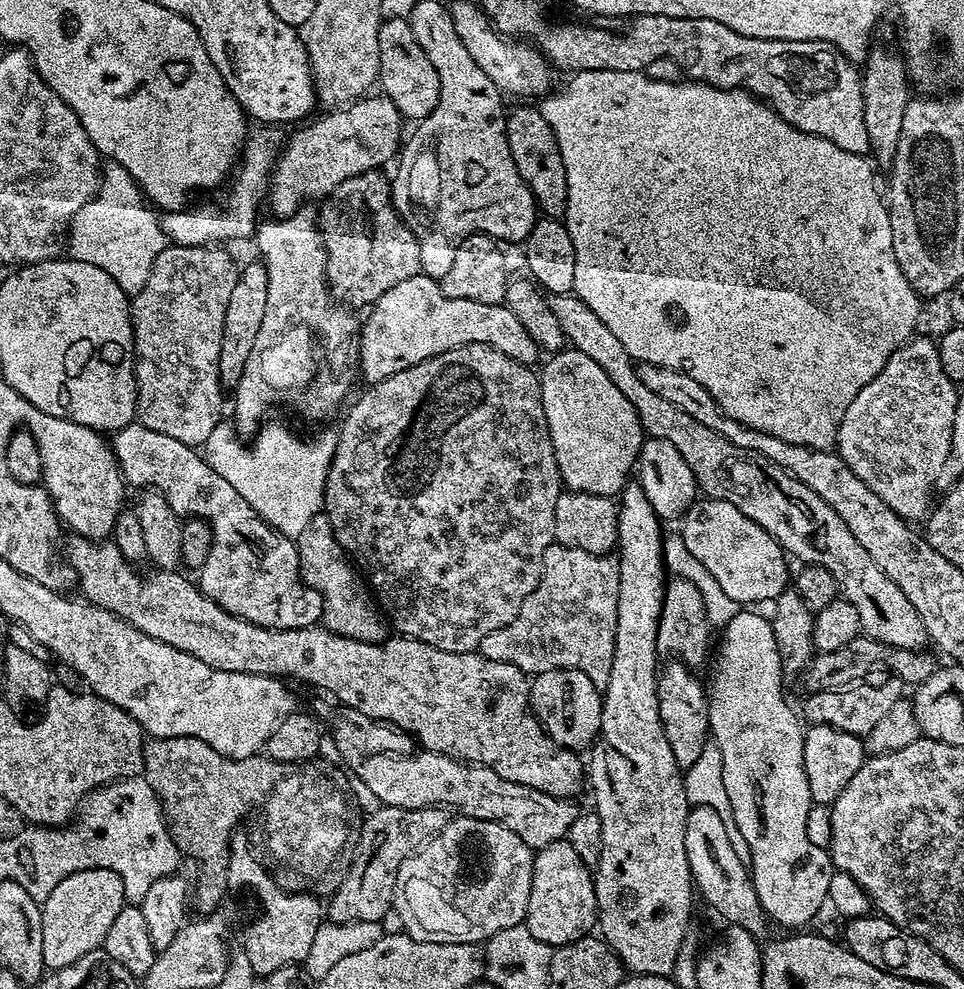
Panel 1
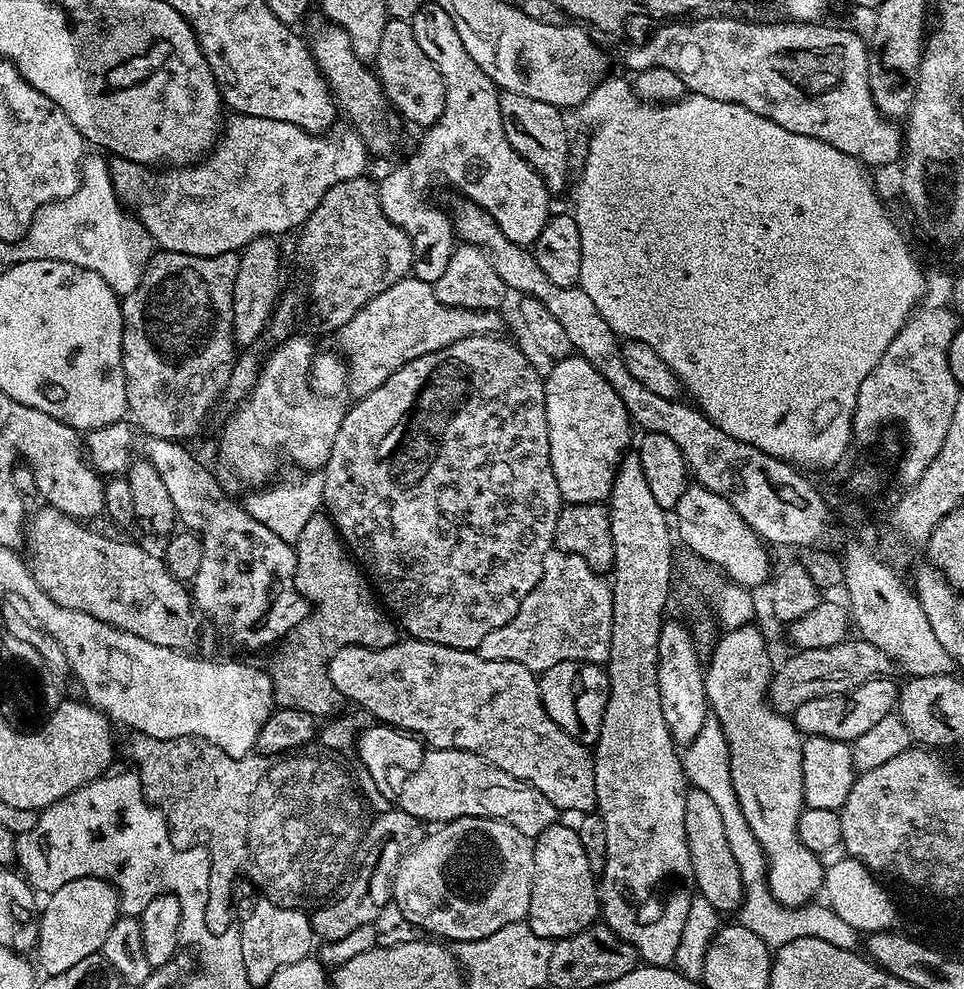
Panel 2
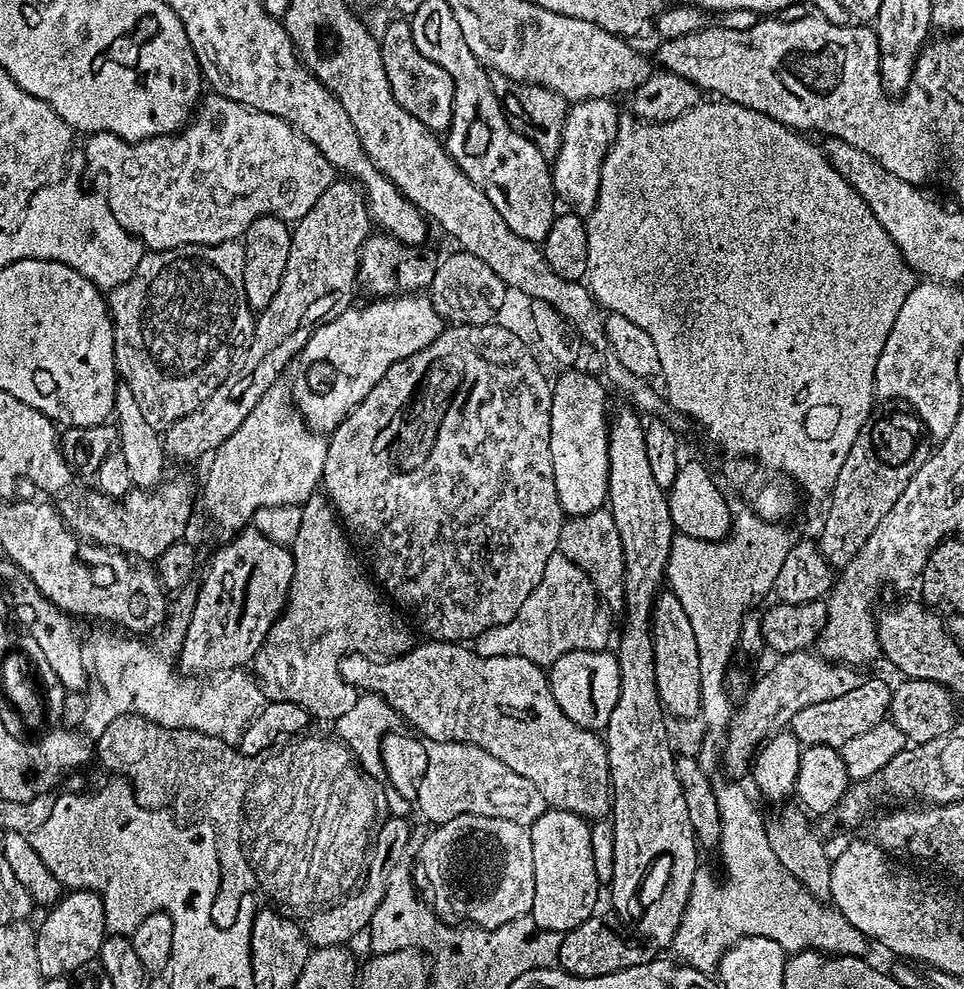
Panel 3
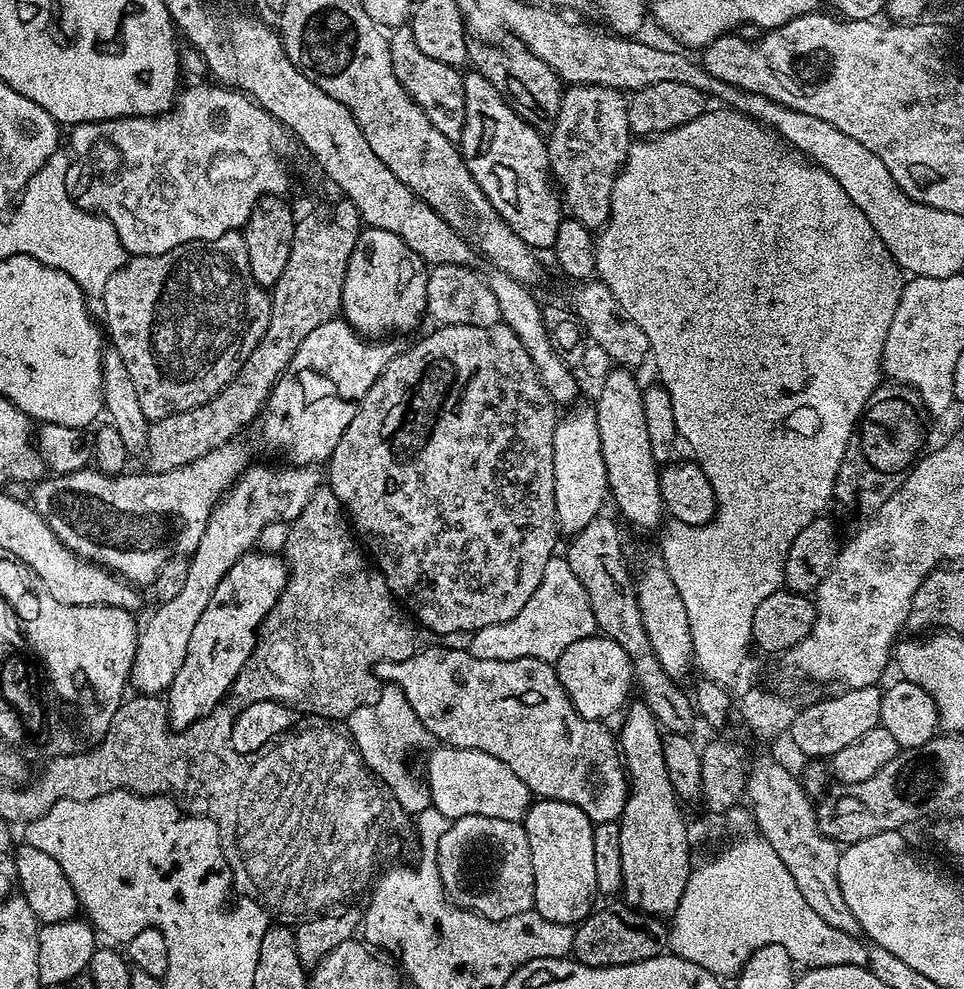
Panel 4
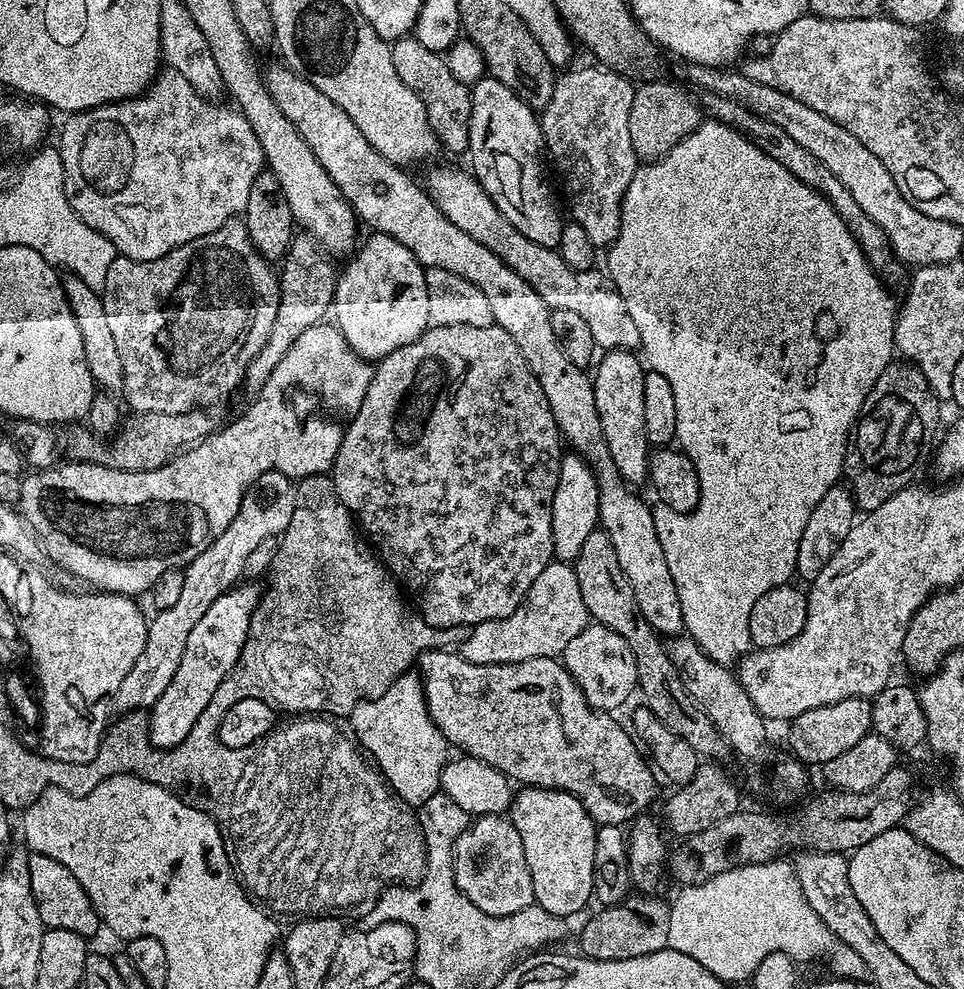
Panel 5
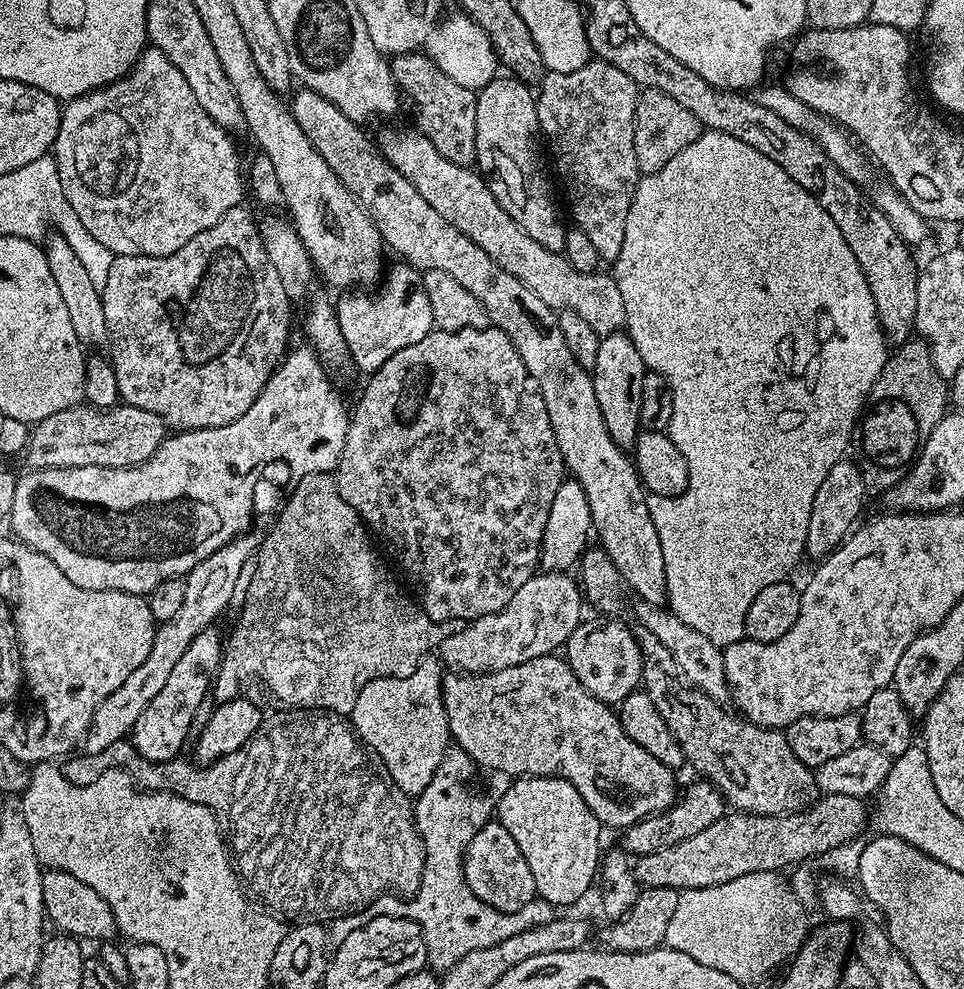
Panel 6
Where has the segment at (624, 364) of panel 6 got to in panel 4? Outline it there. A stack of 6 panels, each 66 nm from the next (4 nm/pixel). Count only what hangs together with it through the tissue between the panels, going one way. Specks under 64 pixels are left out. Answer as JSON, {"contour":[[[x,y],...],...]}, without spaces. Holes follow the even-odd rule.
{"contour":[[[616,366],[611,369],[613,372],[600,384],[600,393],[596,396],[594,411],[598,422],[598,442],[602,462],[606,462],[606,478],[608,479],[608,491],[611,503],[616,503],[616,508],[636,528],[648,532],[651,528],[659,529],[666,513],[662,494],[660,493],[660,468],[650,454],[650,438],[646,431],[646,410],[642,410],[642,398],[644,388],[635,380],[633,373],[623,366]]]}

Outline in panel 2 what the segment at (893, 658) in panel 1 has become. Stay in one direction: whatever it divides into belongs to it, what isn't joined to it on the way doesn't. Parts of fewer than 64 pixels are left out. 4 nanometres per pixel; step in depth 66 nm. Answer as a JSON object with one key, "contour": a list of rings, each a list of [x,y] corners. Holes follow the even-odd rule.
{"contour":[[[847,638],[838,645],[824,649],[802,649],[772,673],[772,685],[768,698],[773,708],[781,714],[791,714],[802,702],[810,698],[841,696],[843,692],[862,686],[867,680],[879,680],[893,675],[894,665],[890,657],[882,654],[878,646],[859,638]]]}

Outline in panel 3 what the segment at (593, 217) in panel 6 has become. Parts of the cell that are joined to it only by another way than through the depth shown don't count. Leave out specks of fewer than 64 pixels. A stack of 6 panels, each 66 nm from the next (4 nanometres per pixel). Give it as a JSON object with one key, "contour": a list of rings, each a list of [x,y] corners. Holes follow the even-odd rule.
{"contour":[[[611,99],[578,100],[569,107],[562,130],[562,146],[551,161],[552,189],[567,211],[587,217],[594,210],[600,189],[600,171],[609,146],[614,142],[621,113]]]}

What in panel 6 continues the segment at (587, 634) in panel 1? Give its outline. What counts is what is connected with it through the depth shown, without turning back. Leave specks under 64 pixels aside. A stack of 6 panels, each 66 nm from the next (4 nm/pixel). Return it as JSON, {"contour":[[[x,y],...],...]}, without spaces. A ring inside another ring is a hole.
{"contour":[[[545,572],[532,576],[518,589],[518,594],[510,598],[510,602],[502,610],[494,614],[486,614],[482,618],[465,623],[450,638],[440,643],[438,655],[449,664],[449,669],[460,674],[477,672],[497,672],[510,666],[518,666],[522,662],[530,662],[539,656],[550,656],[557,651],[556,647],[567,645],[570,634],[580,625],[582,613],[582,589],[571,575],[563,572]]]}

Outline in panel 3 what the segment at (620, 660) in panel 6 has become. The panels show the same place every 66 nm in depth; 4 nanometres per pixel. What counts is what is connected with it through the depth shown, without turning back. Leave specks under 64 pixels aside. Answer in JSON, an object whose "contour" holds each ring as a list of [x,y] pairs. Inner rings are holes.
{"contour":[[[574,650],[570,654],[562,654],[562,658],[555,660],[547,669],[547,674],[554,702],[558,702],[558,710],[562,710],[570,722],[589,730],[607,728],[610,714],[614,714],[614,702],[618,702],[620,685],[615,651]]]}

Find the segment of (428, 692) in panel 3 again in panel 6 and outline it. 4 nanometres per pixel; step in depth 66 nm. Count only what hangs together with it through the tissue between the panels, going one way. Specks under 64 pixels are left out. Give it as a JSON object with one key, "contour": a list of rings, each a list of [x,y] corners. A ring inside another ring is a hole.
{"contour":[[[556,654],[539,656],[497,672],[448,674],[452,676],[442,680],[442,689],[455,747],[462,749],[473,765],[505,772],[508,778],[557,776],[570,782],[605,829],[623,830],[672,807],[678,799],[677,773],[658,762],[654,754],[646,754],[646,750],[622,730],[619,715],[591,696],[582,682],[578,682],[574,670],[570,670],[567,659],[558,657]]]}

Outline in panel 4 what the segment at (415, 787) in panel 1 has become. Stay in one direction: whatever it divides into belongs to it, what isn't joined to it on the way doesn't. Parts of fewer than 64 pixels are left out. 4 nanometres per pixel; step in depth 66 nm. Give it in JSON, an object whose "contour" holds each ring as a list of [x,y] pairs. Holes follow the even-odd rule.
{"contour":[[[436,746],[428,754],[426,792],[431,796],[431,807],[437,808],[449,822],[463,816],[523,821],[534,797],[526,782],[506,762],[498,762],[498,758],[473,748]]]}

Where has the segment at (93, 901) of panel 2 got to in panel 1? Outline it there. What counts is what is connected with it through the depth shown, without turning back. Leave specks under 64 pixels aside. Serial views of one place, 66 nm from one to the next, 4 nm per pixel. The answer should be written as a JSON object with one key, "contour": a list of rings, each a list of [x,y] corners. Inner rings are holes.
{"contour":[[[91,868],[78,870],[78,874],[70,874],[70,878],[62,878],[54,890],[50,890],[50,898],[42,902],[42,958],[45,969],[65,968],[78,958],[90,954],[90,950],[101,947],[114,922],[118,910],[126,906],[122,878],[114,874],[114,870]]]}

